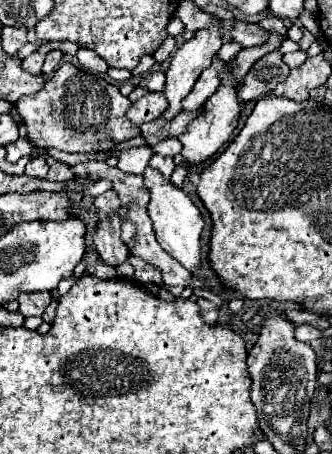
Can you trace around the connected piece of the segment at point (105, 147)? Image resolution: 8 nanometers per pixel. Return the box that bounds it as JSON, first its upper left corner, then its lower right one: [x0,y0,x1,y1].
[16,64,140,152]

